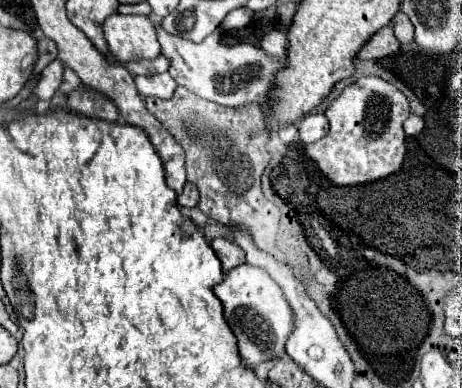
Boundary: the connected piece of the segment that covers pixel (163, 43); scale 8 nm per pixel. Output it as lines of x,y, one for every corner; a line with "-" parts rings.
152,19
158,43
162,47
162,55
170,61
168,73
172,79
186,87
188,91
196,93
202,99
214,101
224,107
238,107
246,103
268,103
268,89
272,83
272,73
280,67
280,61
266,57
266,53
254,45
238,43
238,45
222,45
220,43
220,31
214,31
208,35
202,43
192,43
188,39
182,39
178,35
168,35
164,29
160,29
160,21

